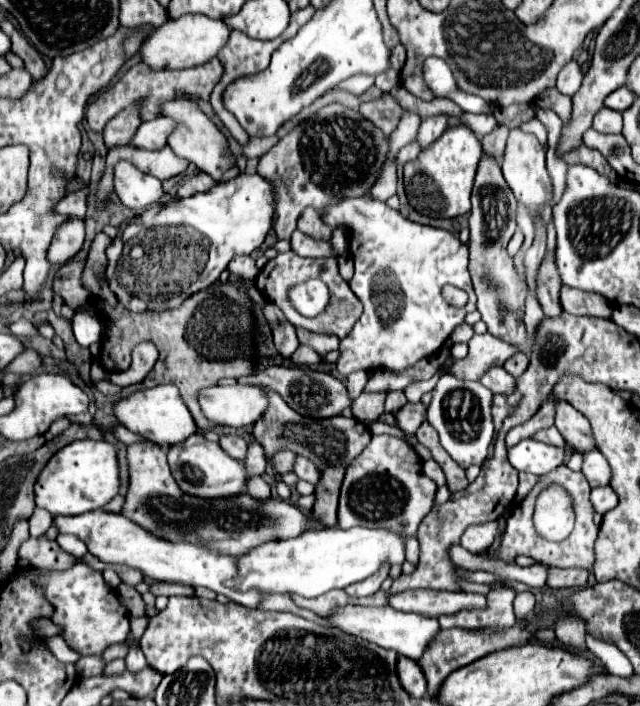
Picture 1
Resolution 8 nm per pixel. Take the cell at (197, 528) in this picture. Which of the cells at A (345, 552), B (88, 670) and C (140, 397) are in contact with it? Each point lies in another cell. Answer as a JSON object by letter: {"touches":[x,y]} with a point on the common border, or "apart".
{"A":{"touches":[275,540]},"B":"apart","C":{"touches":[155,442]}}

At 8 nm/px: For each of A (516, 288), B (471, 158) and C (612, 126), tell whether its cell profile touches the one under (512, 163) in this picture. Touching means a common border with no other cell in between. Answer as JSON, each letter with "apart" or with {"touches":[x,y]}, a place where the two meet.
{"A":{"touches":[507,182]},"B":"apart","C":"apart"}

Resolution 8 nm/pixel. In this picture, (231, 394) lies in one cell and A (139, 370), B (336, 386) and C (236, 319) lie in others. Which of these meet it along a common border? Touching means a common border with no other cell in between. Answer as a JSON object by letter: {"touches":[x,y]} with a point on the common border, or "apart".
{"A":"apart","B":{"touches":[258,384]},"C":{"touches":[201,408]}}

